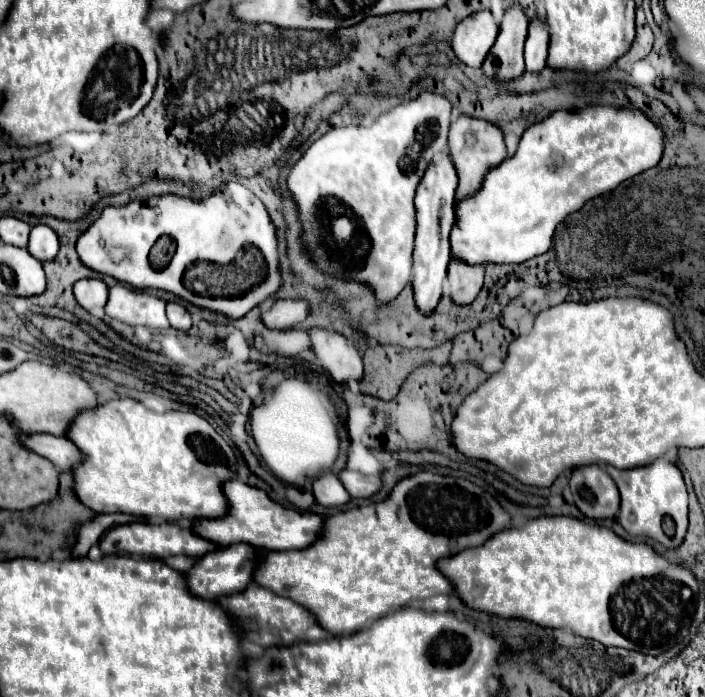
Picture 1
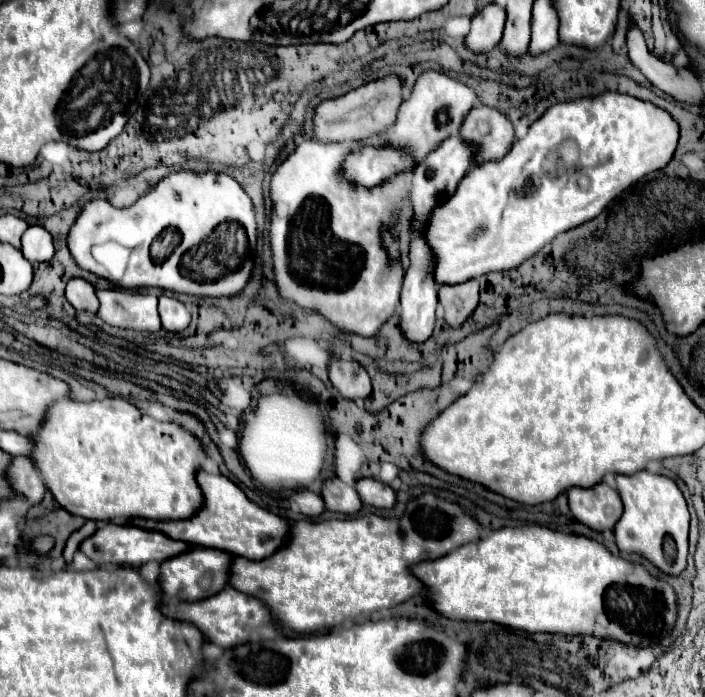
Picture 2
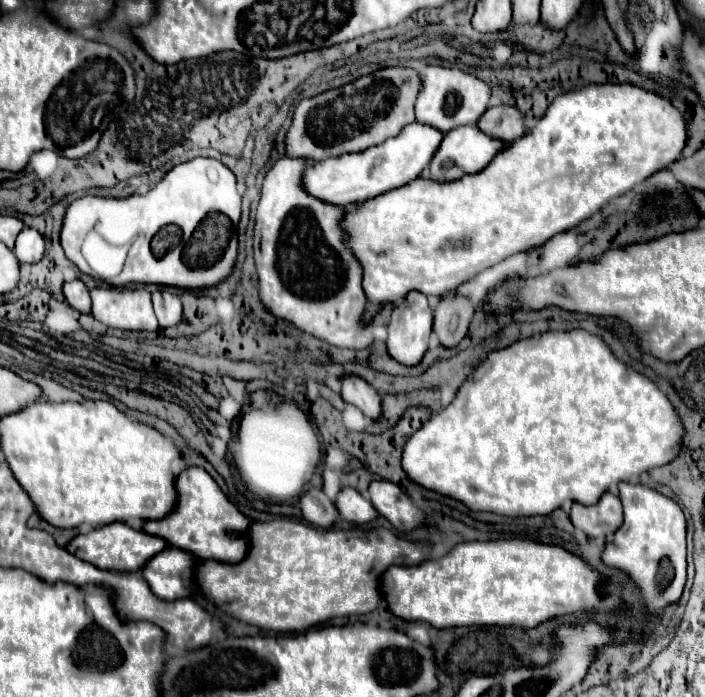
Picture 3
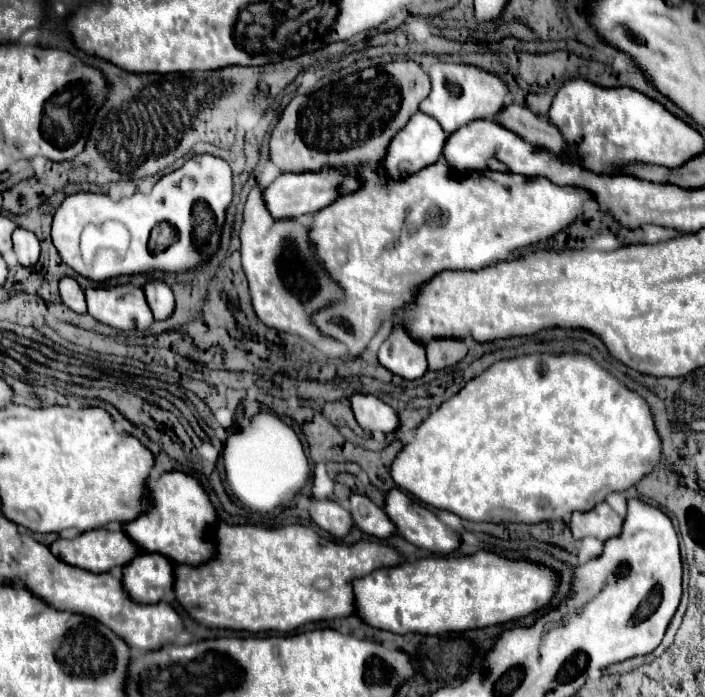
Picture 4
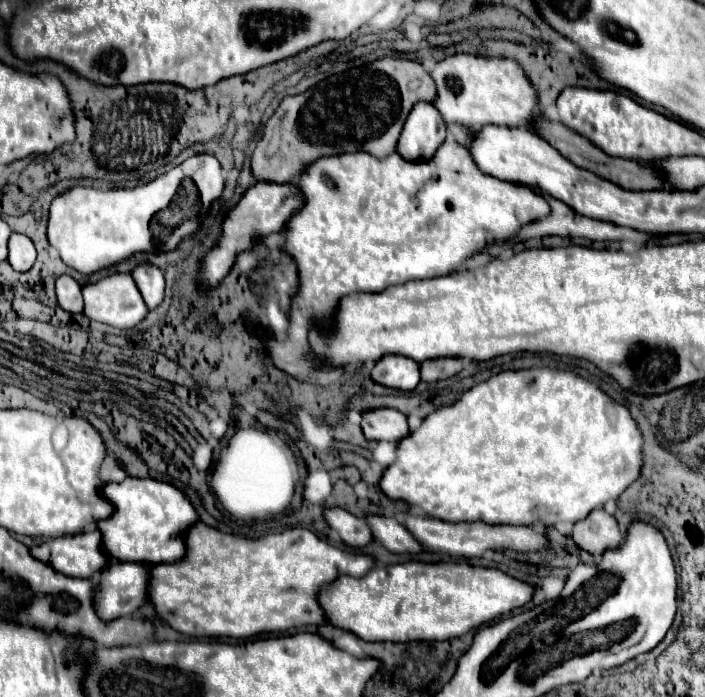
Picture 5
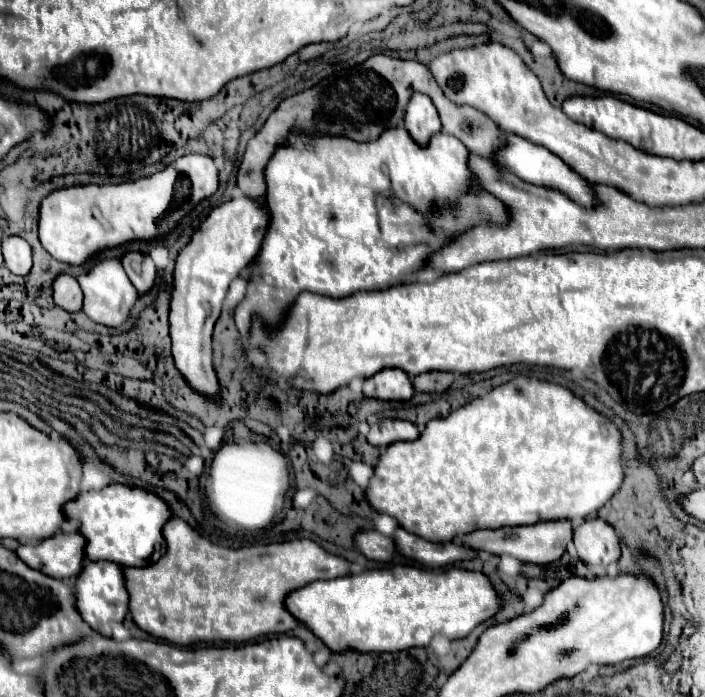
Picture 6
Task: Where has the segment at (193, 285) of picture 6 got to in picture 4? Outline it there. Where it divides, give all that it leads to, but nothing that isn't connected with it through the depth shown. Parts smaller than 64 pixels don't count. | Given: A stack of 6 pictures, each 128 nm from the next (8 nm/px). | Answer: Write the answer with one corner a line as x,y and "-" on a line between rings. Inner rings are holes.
322,168
320,172
284,172
264,188
264,200
274,218
298,218
308,212
318,212
344,194
356,192
362,186
360,176
348,168

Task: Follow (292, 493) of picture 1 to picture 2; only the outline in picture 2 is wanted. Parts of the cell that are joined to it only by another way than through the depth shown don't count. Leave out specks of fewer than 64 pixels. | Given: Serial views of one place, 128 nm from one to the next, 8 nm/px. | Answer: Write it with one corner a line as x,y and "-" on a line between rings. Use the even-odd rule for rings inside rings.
296,490
292,494
292,500
298,504
300,512
304,516
318,516
324,512
324,500
320,494
310,492
310,490

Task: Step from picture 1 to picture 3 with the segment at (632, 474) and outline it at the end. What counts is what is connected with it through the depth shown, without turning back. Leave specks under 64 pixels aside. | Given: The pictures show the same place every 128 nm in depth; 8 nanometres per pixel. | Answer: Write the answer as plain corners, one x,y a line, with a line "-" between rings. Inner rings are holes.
620,482
620,500
624,506
624,524
612,534
602,560
608,566
620,568
630,574
638,584
648,606
660,612
666,604
682,596
686,582
686,516
682,506
644,484

